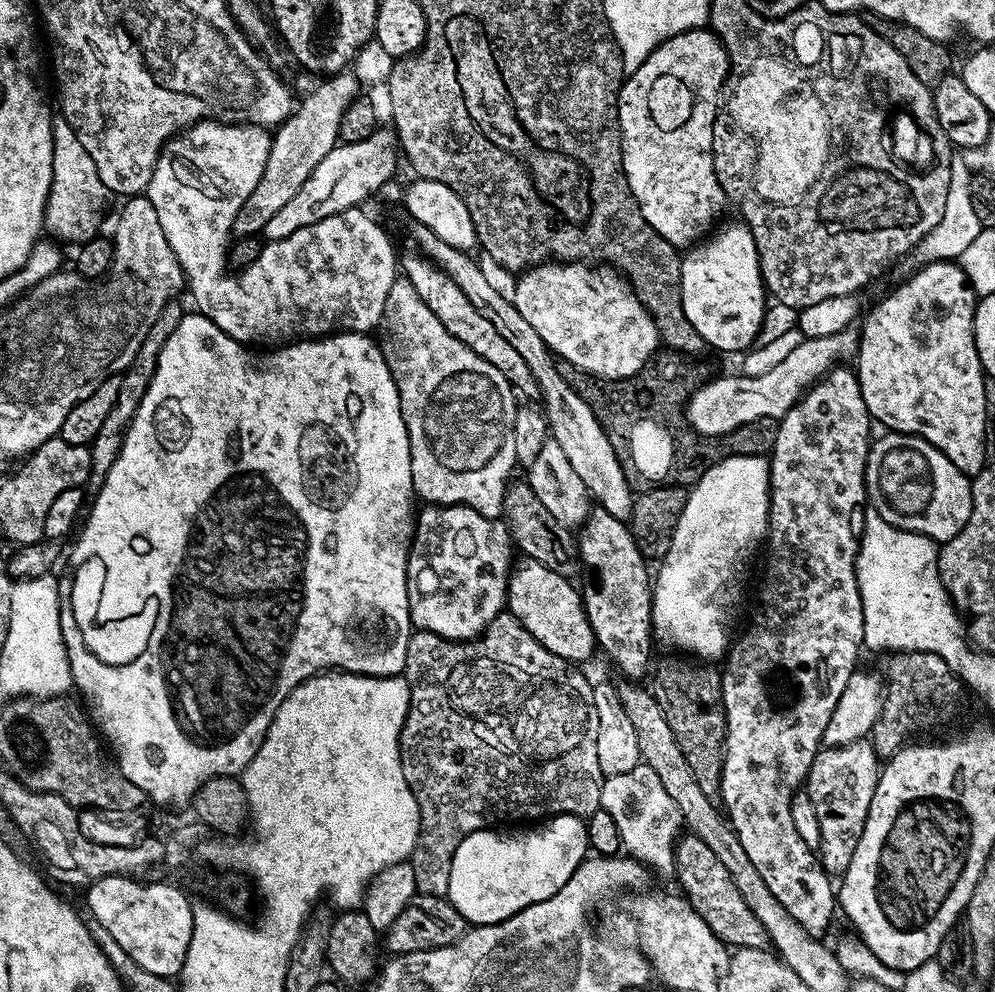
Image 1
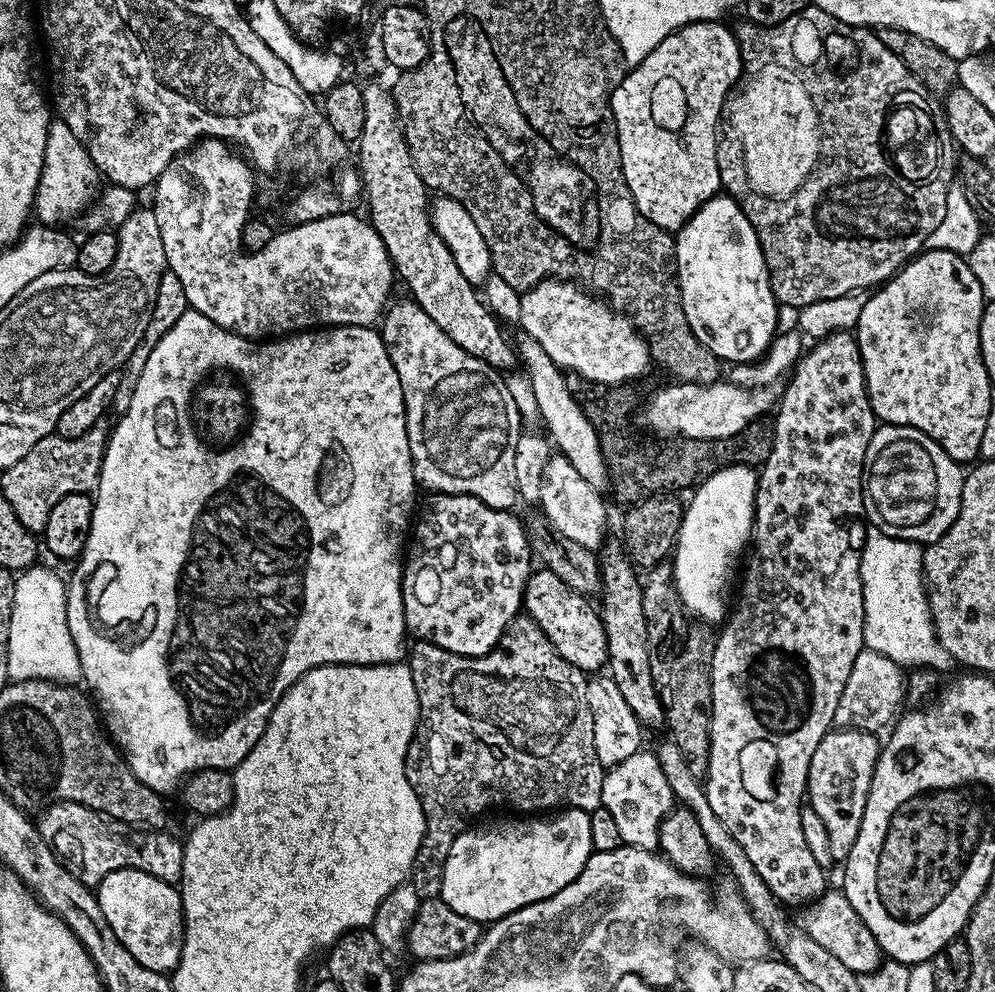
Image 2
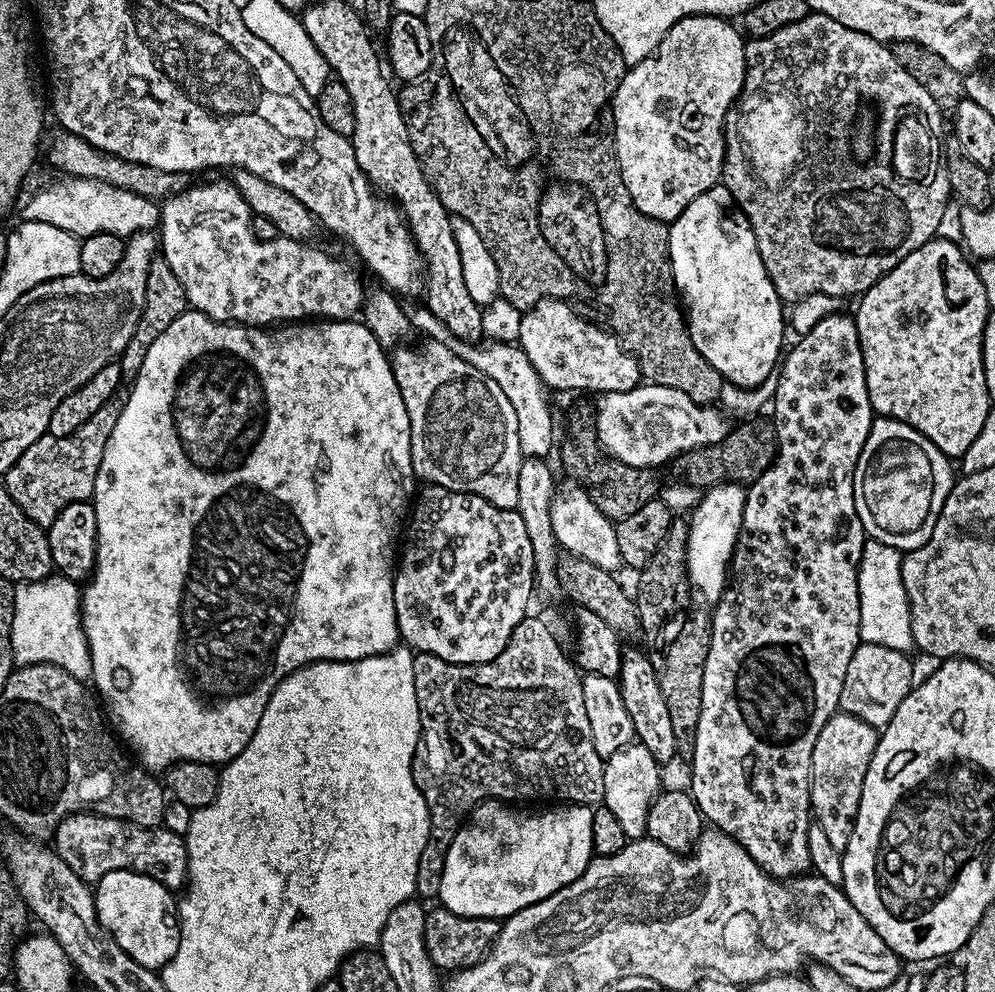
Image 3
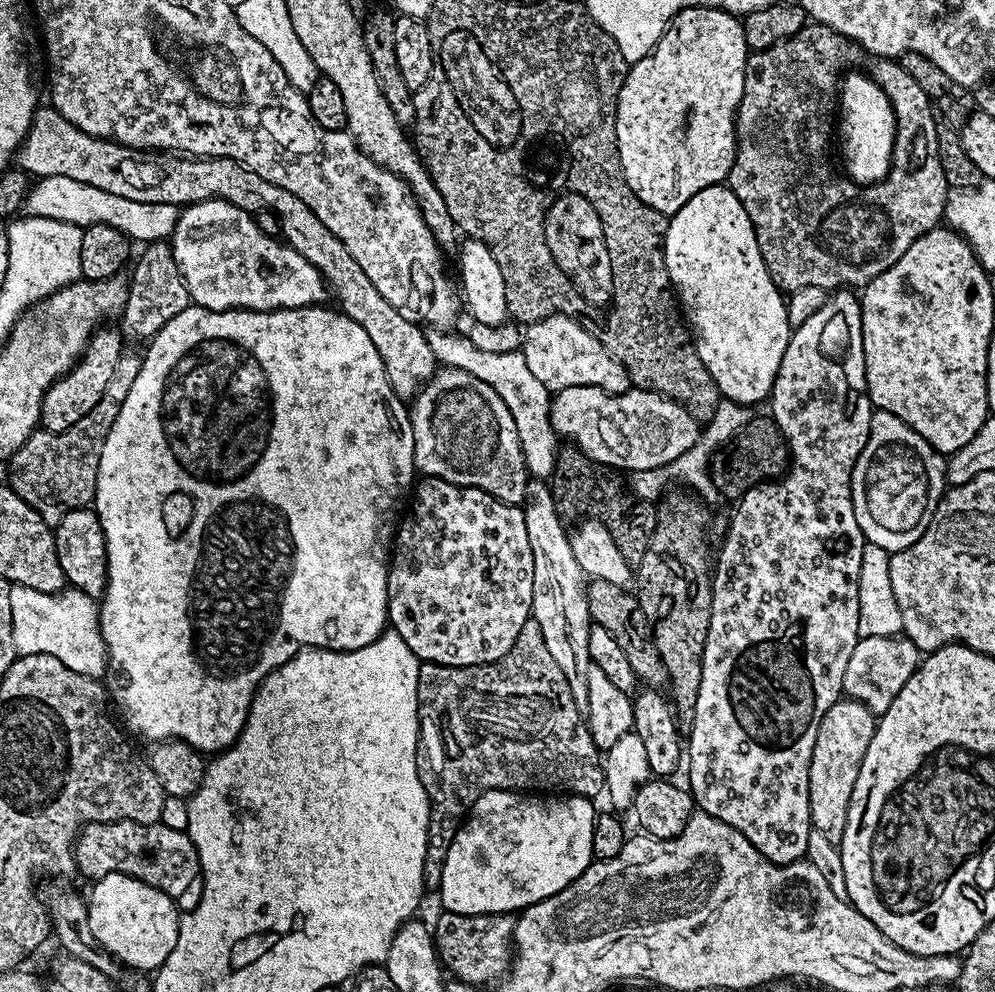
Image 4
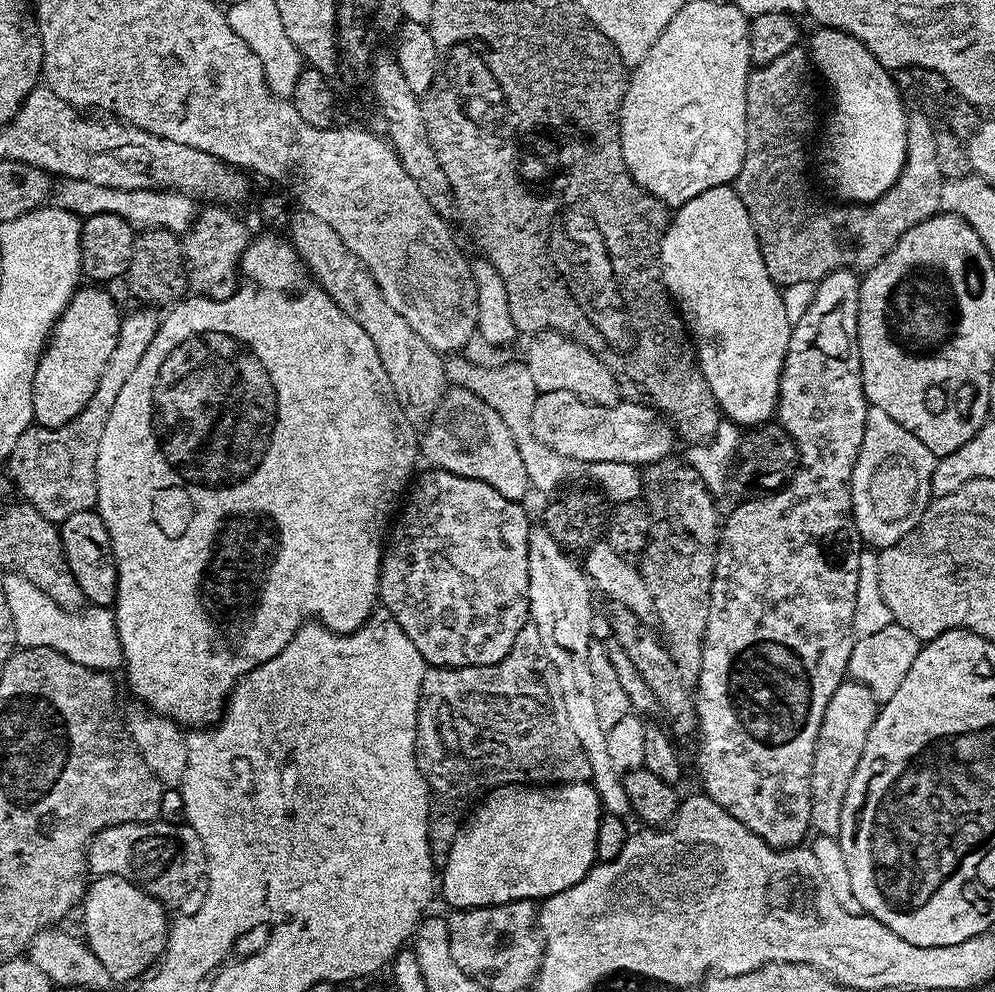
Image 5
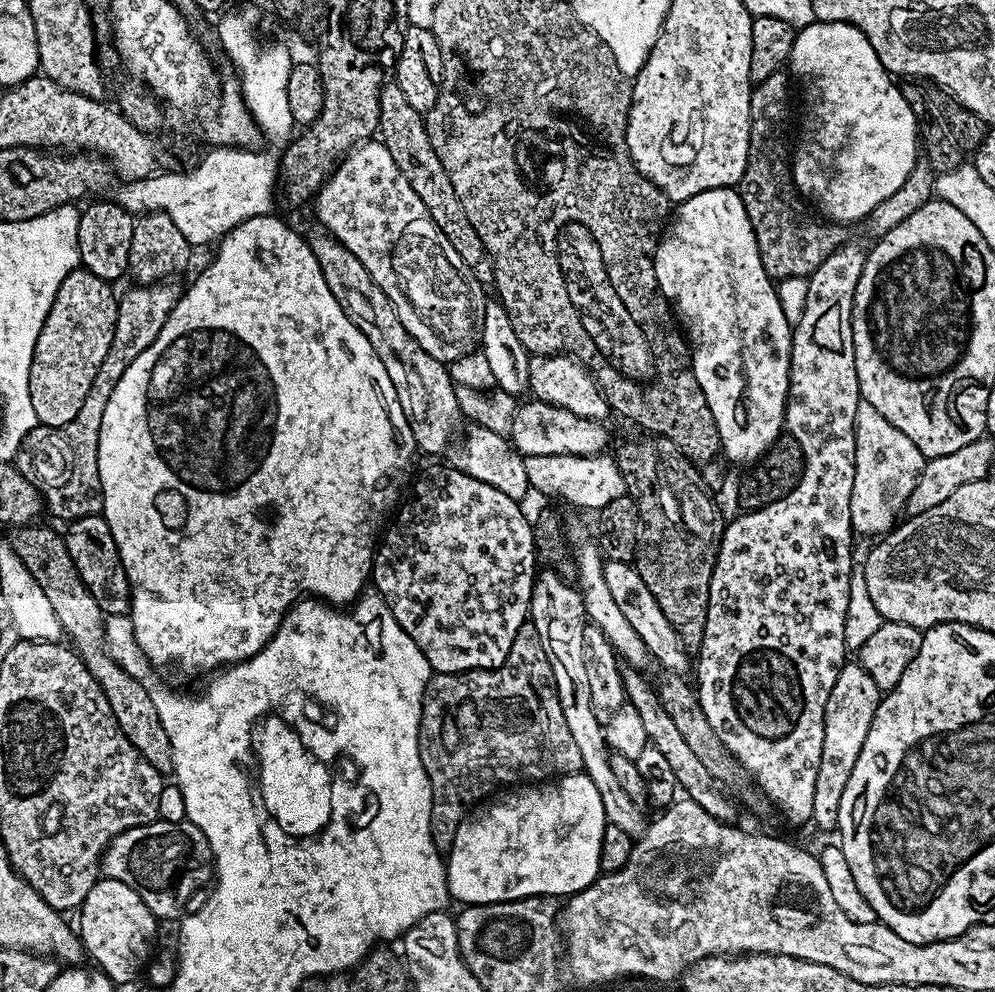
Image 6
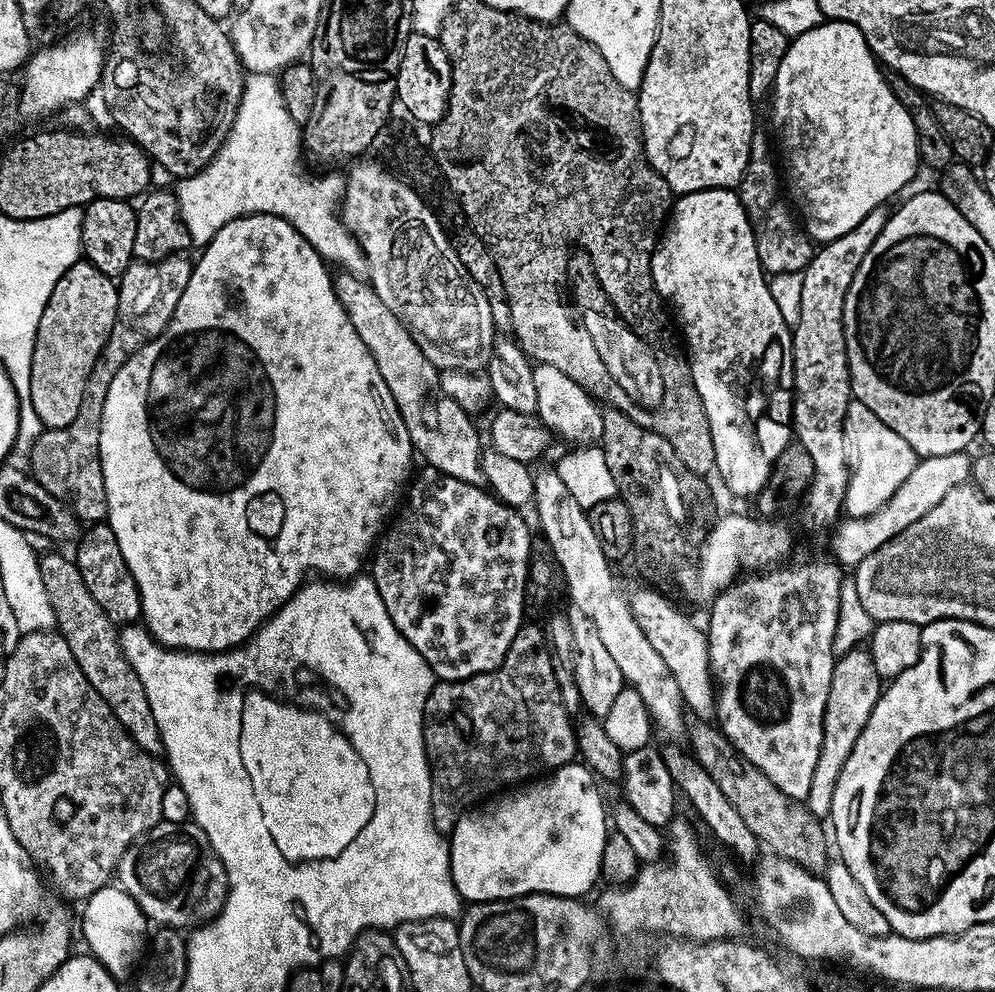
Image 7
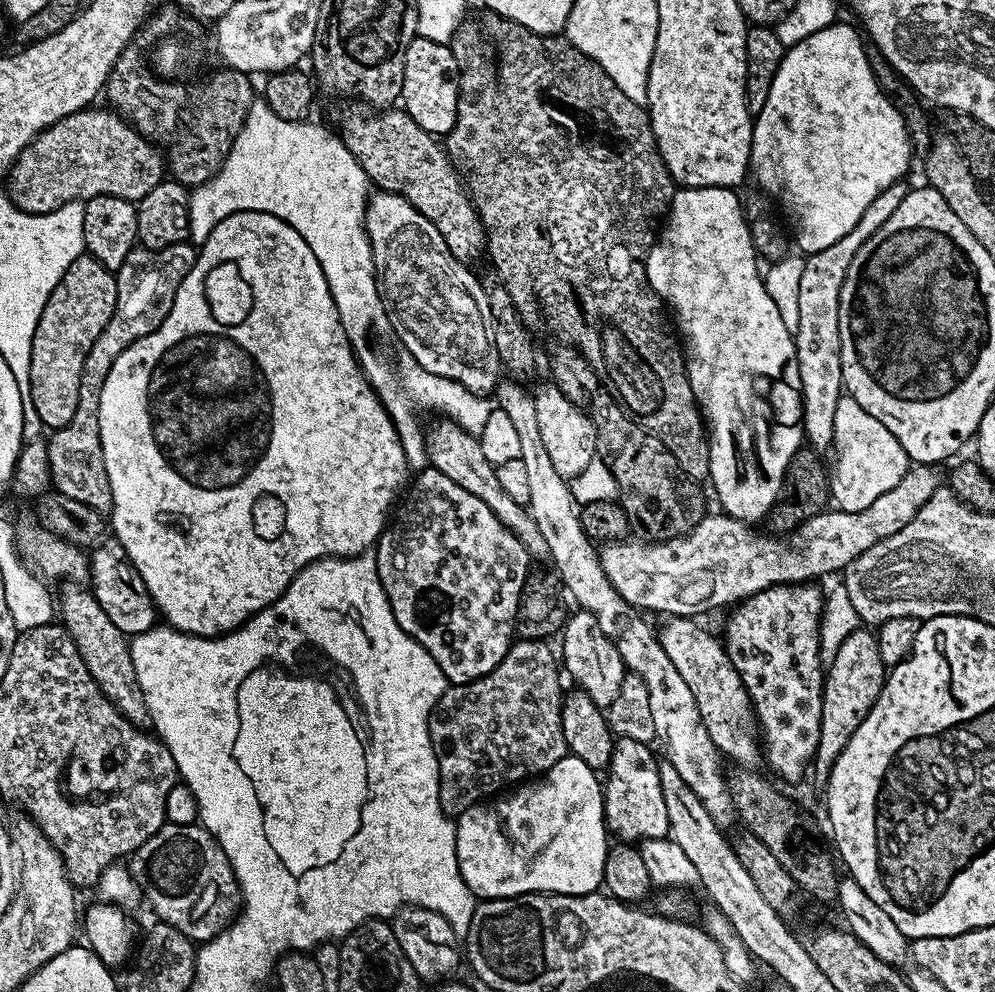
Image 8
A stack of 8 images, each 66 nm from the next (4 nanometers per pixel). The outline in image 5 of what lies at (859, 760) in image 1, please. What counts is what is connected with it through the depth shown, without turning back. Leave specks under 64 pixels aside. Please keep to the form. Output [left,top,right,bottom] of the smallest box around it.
[810,678,878,837]

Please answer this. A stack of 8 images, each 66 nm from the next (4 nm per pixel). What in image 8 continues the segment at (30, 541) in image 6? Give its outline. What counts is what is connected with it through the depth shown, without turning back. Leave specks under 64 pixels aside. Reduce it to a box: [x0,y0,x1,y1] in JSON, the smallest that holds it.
[59,582,152,729]

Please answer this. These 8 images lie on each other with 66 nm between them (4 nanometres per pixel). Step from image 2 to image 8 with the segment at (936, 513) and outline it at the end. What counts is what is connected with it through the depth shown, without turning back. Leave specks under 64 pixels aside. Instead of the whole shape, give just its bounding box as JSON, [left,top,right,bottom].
[830,394,910,512]

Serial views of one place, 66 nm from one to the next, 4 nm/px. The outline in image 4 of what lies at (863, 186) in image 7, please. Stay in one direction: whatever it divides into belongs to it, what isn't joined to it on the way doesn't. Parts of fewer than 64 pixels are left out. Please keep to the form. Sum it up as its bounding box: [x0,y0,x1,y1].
[838,71,896,184]

